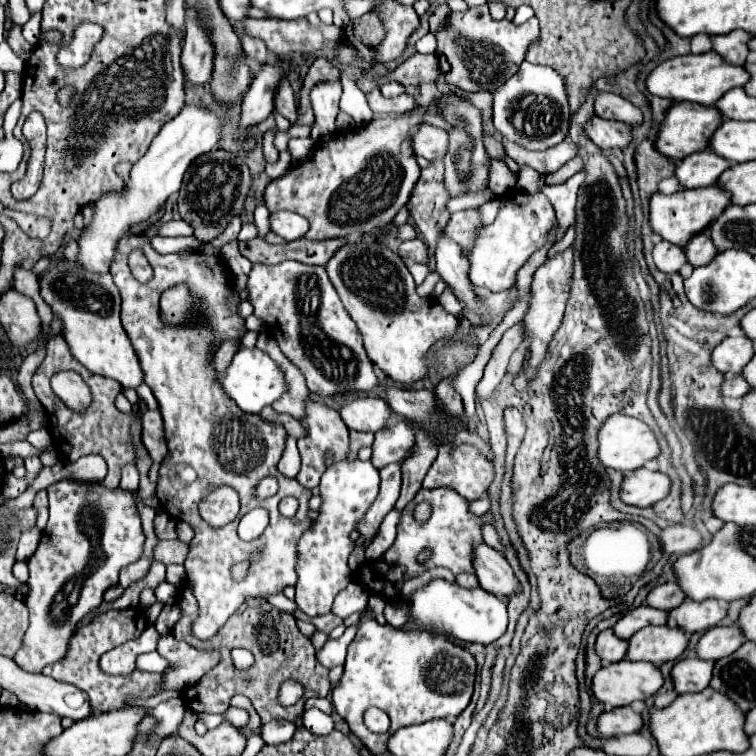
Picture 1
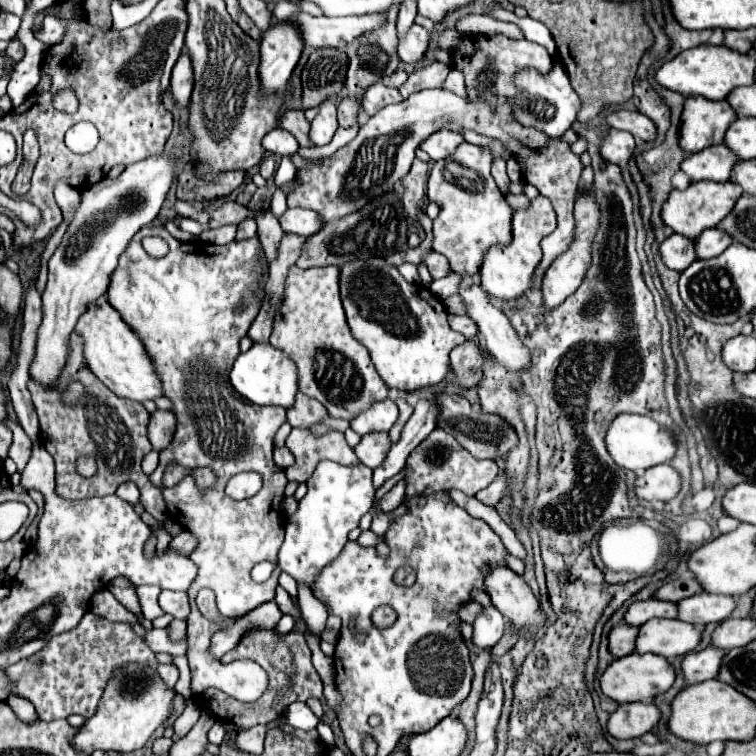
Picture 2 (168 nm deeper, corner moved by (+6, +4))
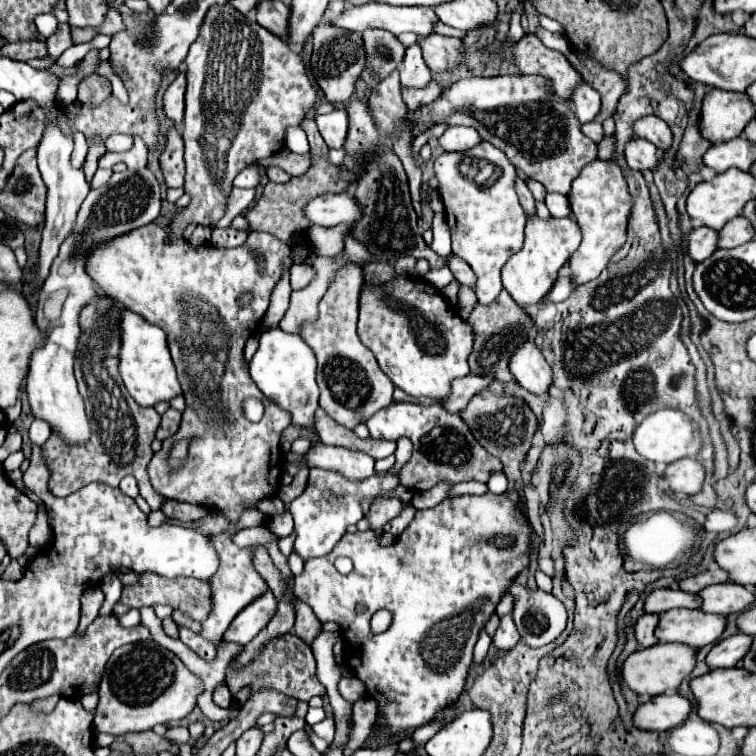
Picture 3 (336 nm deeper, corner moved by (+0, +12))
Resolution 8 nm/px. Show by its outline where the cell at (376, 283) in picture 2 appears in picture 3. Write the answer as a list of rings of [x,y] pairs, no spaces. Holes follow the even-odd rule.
[[[396,276],[392,282],[386,282],[382,286],[364,284],[360,294],[358,336],[374,352],[380,368],[390,376],[394,386],[402,388],[414,398],[430,398],[442,402],[448,398],[450,382],[470,374],[468,356],[472,352],[472,326],[464,324],[454,306],[442,298],[442,294],[424,278],[406,280],[402,276]]]

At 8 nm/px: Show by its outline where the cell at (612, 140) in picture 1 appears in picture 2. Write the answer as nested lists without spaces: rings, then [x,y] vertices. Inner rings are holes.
[[[610,128],[600,142],[600,154],[612,164],[624,164],[634,152],[634,136],[624,130]]]

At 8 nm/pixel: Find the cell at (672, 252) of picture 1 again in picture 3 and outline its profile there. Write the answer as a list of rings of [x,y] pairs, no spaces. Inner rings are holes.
[[[696,228],[688,236],[688,254],[694,262],[702,262],[718,248],[718,232],[712,228]]]

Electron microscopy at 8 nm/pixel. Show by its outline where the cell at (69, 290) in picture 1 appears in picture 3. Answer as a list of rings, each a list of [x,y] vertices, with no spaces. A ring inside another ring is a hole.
[[[124,310],[122,314],[122,350],[120,350],[120,376],[130,392],[130,396],[140,406],[154,406],[158,402],[168,402],[174,396],[182,394],[174,362],[168,352],[166,334],[158,328],[146,322],[142,316]]]

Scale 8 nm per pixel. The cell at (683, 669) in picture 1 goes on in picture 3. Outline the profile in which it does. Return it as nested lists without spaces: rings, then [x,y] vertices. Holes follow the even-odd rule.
[[[742,632],[734,634],[734,636],[714,644],[706,662],[708,662],[710,670],[712,668],[732,668],[744,658],[744,654],[748,652],[750,646],[752,646],[752,636],[742,634]]]

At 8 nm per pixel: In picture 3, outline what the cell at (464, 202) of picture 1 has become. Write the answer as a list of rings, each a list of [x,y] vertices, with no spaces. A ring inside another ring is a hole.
[[[442,214],[434,216],[434,242],[432,242],[432,250],[440,256],[448,256],[450,254],[450,230],[446,224],[446,218]]]

